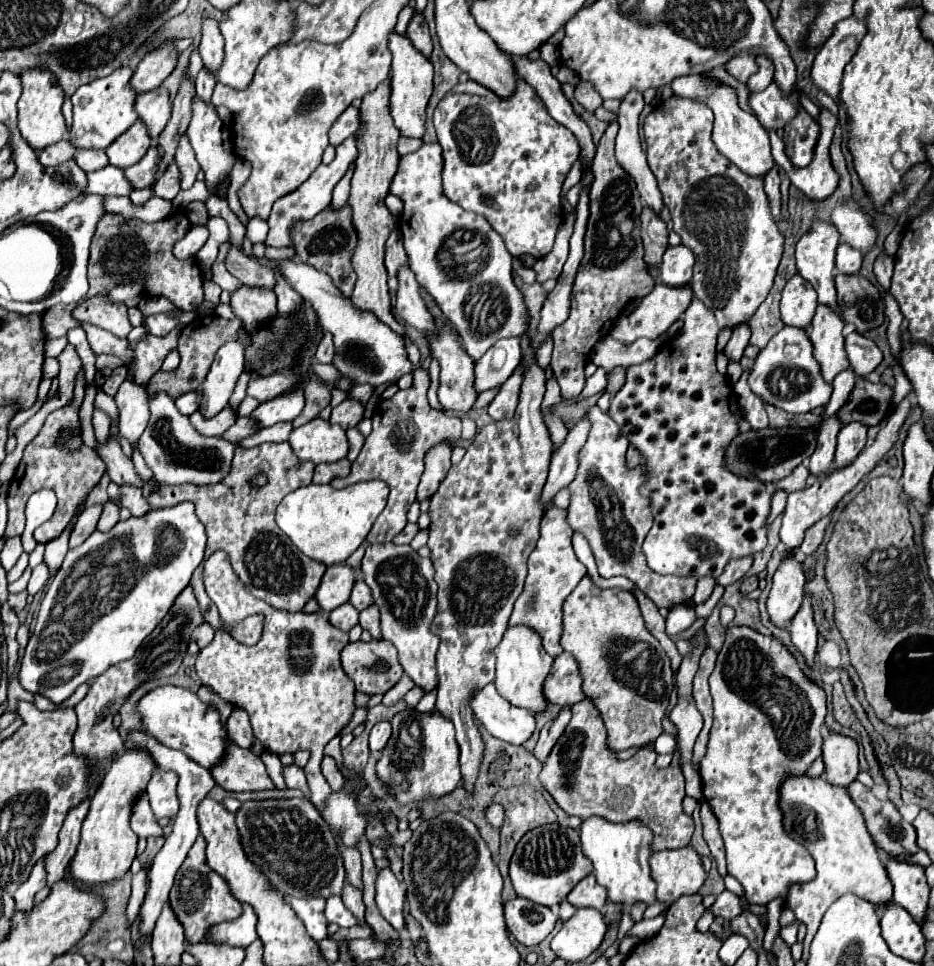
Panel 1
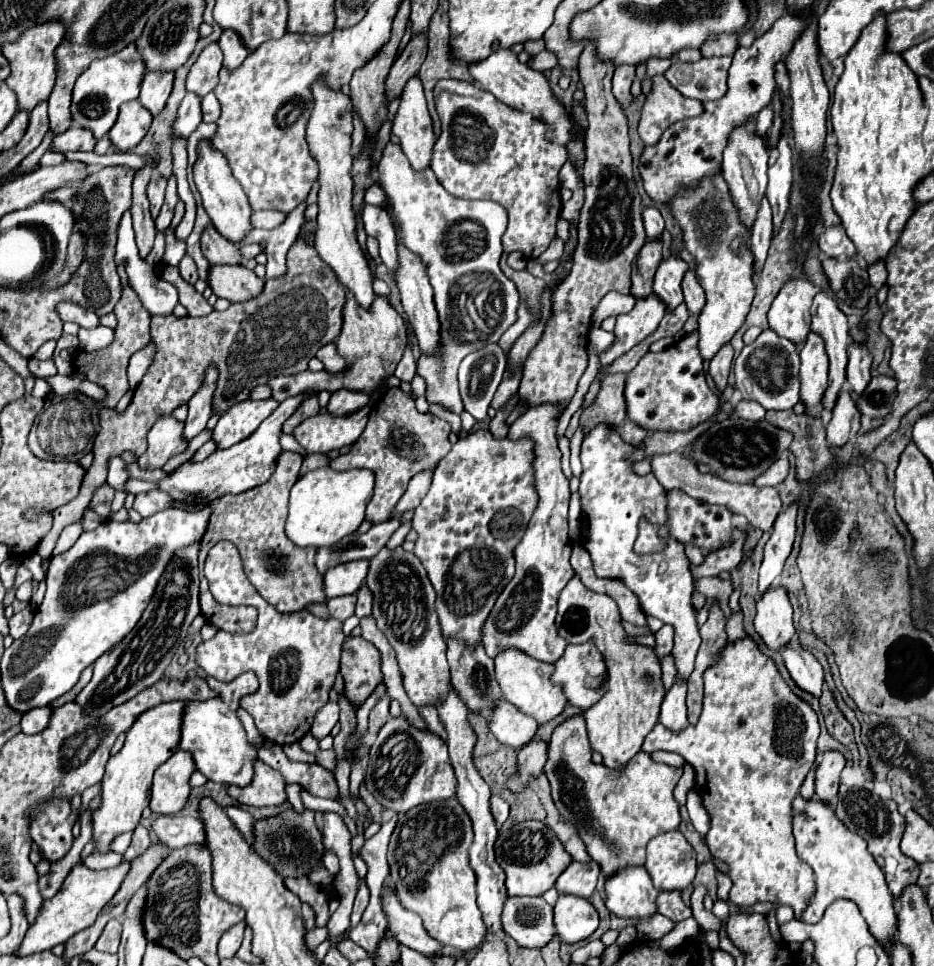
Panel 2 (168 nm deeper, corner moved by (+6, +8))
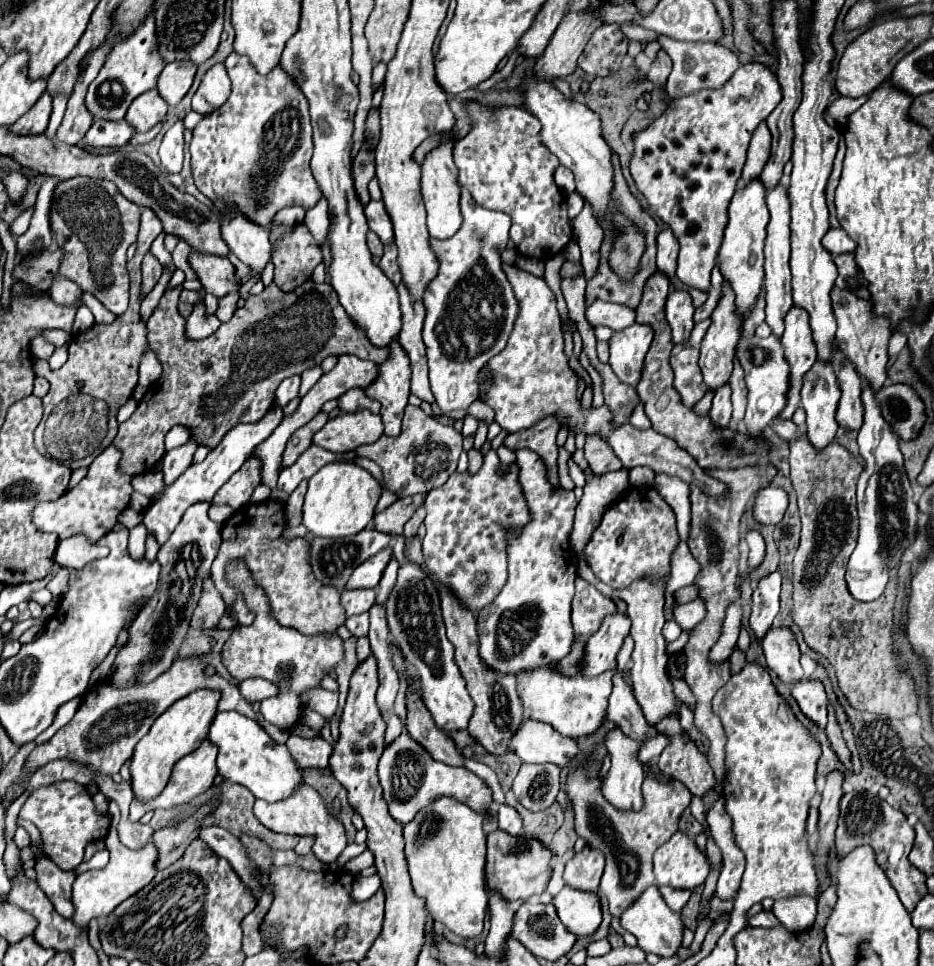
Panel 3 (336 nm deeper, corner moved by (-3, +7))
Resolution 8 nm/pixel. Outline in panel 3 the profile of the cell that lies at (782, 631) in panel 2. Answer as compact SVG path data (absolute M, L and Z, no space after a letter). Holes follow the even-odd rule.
M771 628L761 640L767 668L777 674L785 684L795 684L803 678L803 668L799 664L799 646L789 628Z

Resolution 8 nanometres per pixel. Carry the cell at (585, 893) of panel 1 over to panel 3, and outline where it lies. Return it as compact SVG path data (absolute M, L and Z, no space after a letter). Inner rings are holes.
M585 846L581 852L577 852L567 864L565 864L565 874L563 880L571 888L587 890L587 892L597 892L599 880L605 868L605 856L603 852Z

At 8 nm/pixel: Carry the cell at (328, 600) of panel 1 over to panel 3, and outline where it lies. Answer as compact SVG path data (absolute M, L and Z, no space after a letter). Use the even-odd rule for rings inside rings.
M387 546L383 548L383 552L371 556L371 560L365 560L359 568L355 568L351 580L347 582L347 588L375 588L391 558L393 558L393 548Z

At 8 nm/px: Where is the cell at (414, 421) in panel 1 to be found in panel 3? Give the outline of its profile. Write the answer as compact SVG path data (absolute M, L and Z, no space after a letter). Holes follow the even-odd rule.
M409 404L405 408L403 430L399 438L381 436L377 442L361 446L357 454L379 464L389 490L405 498L405 496L413 496L421 492L431 492L433 488L439 488L441 484L445 484L445 480L457 468L461 442L463 438L453 426L439 424L433 418L429 418L421 408L415 408Z

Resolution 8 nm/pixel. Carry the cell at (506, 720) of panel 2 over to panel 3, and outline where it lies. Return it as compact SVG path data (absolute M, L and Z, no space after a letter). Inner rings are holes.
M527 718L519 732L515 732L511 746L521 762L529 764L555 764L569 766L581 752L573 738L563 738L549 724Z

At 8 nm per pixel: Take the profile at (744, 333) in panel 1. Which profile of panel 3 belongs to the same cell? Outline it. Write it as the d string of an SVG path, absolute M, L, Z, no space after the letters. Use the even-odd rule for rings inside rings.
M729 386L727 388L719 388L719 392L715 392L709 418L711 418L713 426L727 428L729 418L731 418L731 388Z

